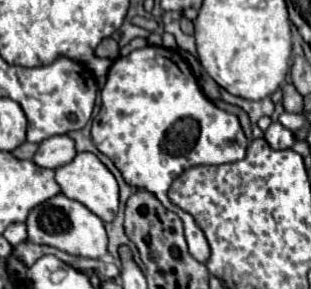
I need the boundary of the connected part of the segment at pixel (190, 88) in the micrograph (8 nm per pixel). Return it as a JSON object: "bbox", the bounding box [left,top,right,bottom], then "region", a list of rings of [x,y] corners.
{"bbox":[92,45,248,263],"region":[[[146,45],[126,57],[118,57],[102,89],[102,107],[92,121],[92,141],[100,153],[112,159],[130,187],[154,193],[158,201],[178,213],[184,223],[184,237],[190,255],[206,263],[208,241],[192,215],[178,209],[168,199],[168,189],[176,177],[194,165],[222,165],[244,159],[248,139],[236,115],[218,109],[198,87],[188,63],[178,51]]]}

